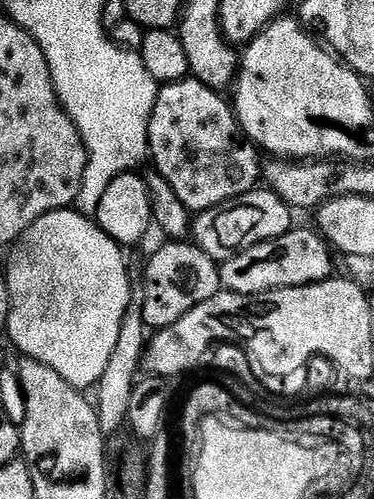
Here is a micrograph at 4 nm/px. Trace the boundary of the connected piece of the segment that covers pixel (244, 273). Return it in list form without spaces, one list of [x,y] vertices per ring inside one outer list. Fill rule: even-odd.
[[[292,229],[275,239],[252,245],[221,264],[223,288],[237,295],[259,295],[276,289],[322,283],[335,274],[332,248],[317,230]]]

